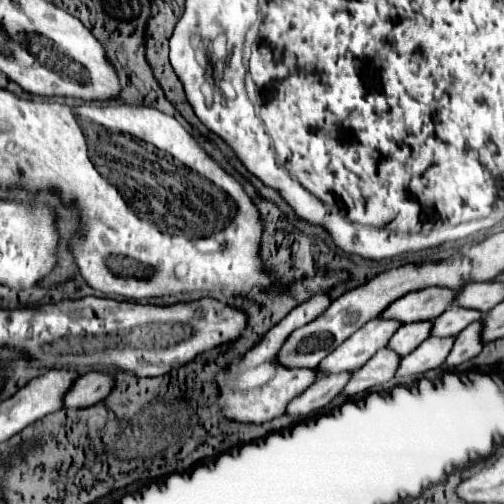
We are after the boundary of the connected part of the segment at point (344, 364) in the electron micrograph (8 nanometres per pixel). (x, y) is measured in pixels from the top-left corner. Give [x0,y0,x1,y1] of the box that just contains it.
[319,318,401,374]

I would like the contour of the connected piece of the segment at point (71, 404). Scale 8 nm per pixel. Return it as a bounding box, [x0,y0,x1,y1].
[65,370,115,408]

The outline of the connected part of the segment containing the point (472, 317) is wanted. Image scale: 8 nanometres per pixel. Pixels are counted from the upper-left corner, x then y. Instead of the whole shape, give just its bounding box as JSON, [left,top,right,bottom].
[433,306,483,336]

